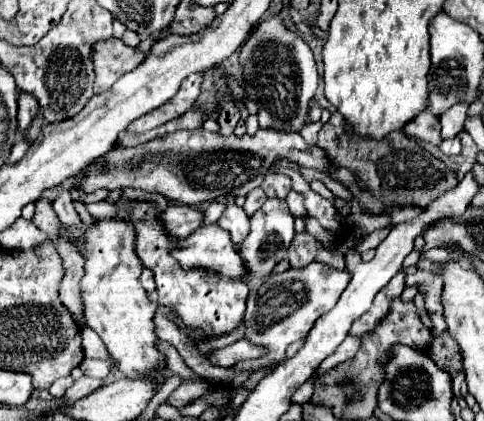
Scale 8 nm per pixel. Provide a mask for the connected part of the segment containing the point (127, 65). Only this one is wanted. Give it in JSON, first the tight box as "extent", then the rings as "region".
{"extent":[93,39,145,93],"region":[[[111,39],[95,45],[93,59],[95,59],[95,71],[97,71],[95,93],[103,93],[121,75],[137,69],[137,65],[141,65],[141,61],[145,59],[145,53],[127,47],[119,39]]]}

